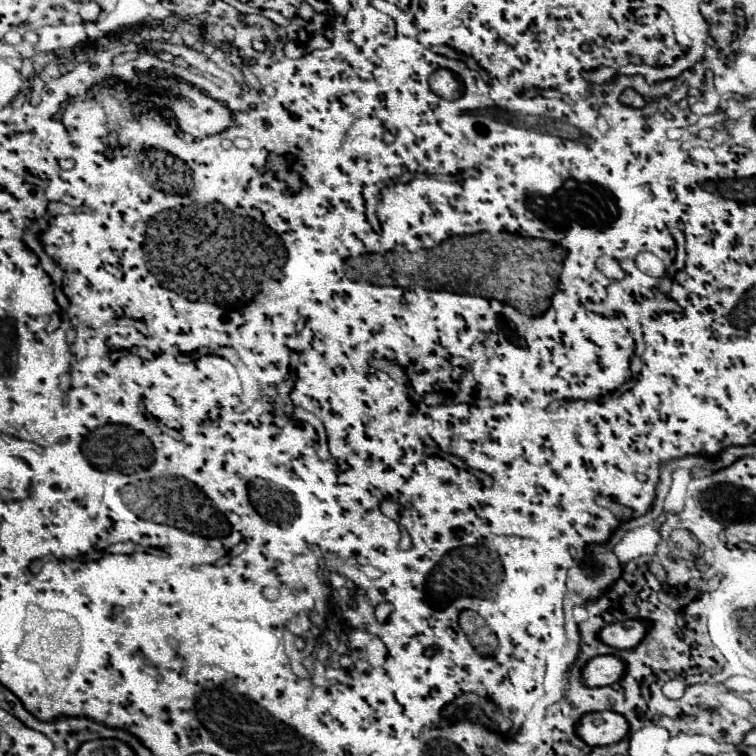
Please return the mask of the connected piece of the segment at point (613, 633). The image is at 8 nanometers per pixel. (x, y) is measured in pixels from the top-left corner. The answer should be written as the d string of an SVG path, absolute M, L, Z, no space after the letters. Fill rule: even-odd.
M626 619L620 623L610 623L606 625L598 637L602 643L616 647L616 649L632 649L636 647L642 637L646 635L646 623L640 619Z

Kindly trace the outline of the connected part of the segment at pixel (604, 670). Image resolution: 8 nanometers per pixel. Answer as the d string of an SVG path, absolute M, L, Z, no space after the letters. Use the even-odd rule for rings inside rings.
M600 655L582 667L582 683L586 687L604 687L616 683L624 675L624 663L614 655Z

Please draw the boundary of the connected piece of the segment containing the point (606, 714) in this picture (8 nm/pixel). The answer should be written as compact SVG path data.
M594 711L580 717L576 733L580 739L592 747L612 745L626 739L630 727L628 721L614 711Z

